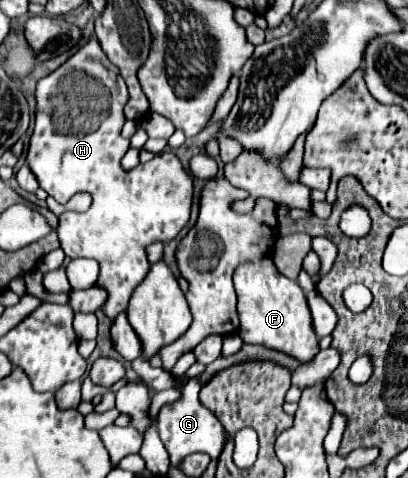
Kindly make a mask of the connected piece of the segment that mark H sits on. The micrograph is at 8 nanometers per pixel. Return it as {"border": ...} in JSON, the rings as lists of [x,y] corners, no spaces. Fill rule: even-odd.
{"border":[[[91,38],[77,54],[73,54],[63,66],[51,72],[37,84],[37,112],[35,130],[29,142],[27,164],[39,180],[39,186],[53,196],[59,204],[67,204],[73,194],[89,192],[93,204],[87,212],[63,212],[59,216],[59,240],[61,248],[69,258],[93,258],[101,264],[101,274],[97,286],[109,292],[103,312],[115,318],[119,312],[127,310],[127,302],[133,290],[149,272],[149,262],[145,258],[145,246],[153,242],[171,242],[189,222],[193,206],[193,176],[183,168],[181,160],[165,150],[153,160],[140,163],[131,170],[121,168],[121,158],[129,148],[129,142],[121,138],[121,126],[125,124],[123,106],[127,104],[127,86],[119,70],[111,74],[103,64],[91,60],[91,56],[105,56],[97,38]]]}

